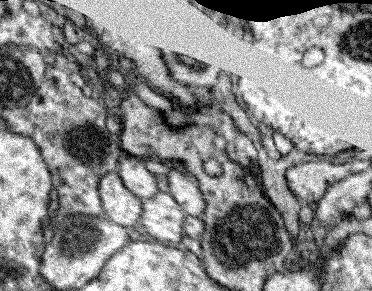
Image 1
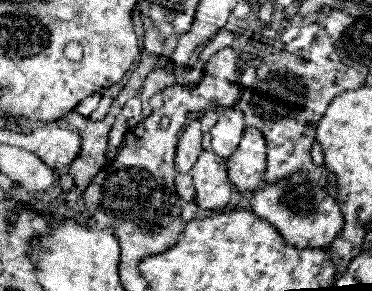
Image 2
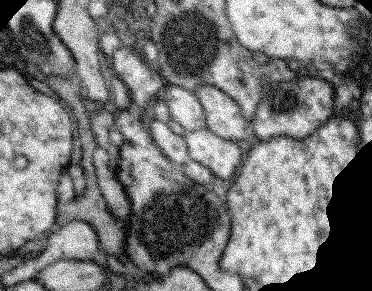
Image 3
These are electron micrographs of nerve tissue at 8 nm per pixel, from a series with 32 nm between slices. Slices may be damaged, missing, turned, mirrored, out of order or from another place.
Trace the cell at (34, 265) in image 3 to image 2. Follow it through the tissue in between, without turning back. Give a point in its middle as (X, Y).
(57, 148)

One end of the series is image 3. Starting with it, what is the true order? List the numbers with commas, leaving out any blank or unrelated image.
3, 2, 1

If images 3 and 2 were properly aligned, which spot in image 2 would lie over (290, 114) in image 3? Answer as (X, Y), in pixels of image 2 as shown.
(296, 215)

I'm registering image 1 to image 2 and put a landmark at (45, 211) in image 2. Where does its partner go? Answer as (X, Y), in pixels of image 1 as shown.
(327, 249)

